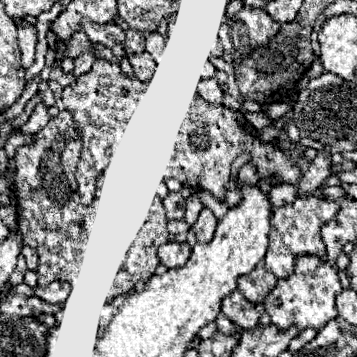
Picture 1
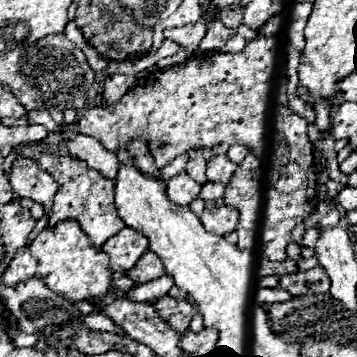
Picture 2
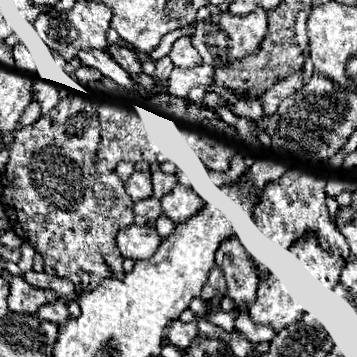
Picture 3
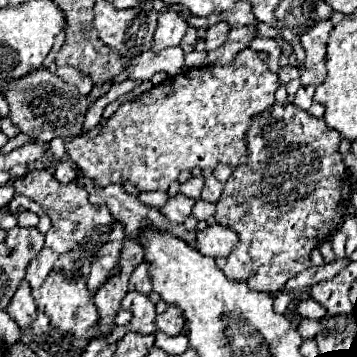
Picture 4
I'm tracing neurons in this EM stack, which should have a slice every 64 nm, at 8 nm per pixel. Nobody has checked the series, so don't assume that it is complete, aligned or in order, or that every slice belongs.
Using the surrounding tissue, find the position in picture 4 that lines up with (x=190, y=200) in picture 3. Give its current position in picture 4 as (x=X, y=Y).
(x=168, y=208)

